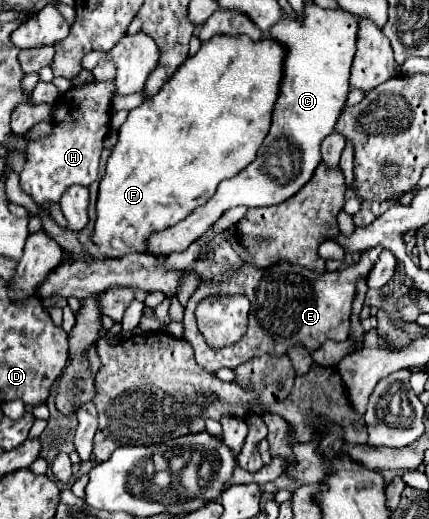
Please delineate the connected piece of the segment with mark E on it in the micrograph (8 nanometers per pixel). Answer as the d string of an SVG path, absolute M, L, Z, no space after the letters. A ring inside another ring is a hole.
M374 246L366 252L362 252L360 260L346 266L344 270L334 270L334 272L312 272L304 266L294 266L294 264L274 264L274 266L268 266L268 268L256 268L252 264L240 264L240 258L236 256L234 258L234 264L220 256L220 254L212 254L210 260L204 260L204 262L194 262L192 268L196 270L196 274L200 276L200 286L198 290L192 294L192 298L188 300L188 306L186 306L186 312L184 312L184 338L192 344L194 348L195 359L204 370L208 372L214 372L218 368L238 368L240 364L248 362L250 358L254 358L258 352L268 352L268 354L284 354L290 346L294 344L304 344L310 352L312 350L318 350L326 340L346 340L348 338L348 330L350 330L350 314L352 314L352 302L356 298L356 284L358 280L366 280L370 270L372 270L372 264L376 264L380 252L384 248L382 246ZM210 294L244 294L252 308L250 308L250 326L248 326L248 332L242 336L242 340L238 340L236 344L230 344L224 348L210 348L204 339L204 336L200 334L198 326L196 326L196 316L194 316L194 310L198 306L198 302Z

